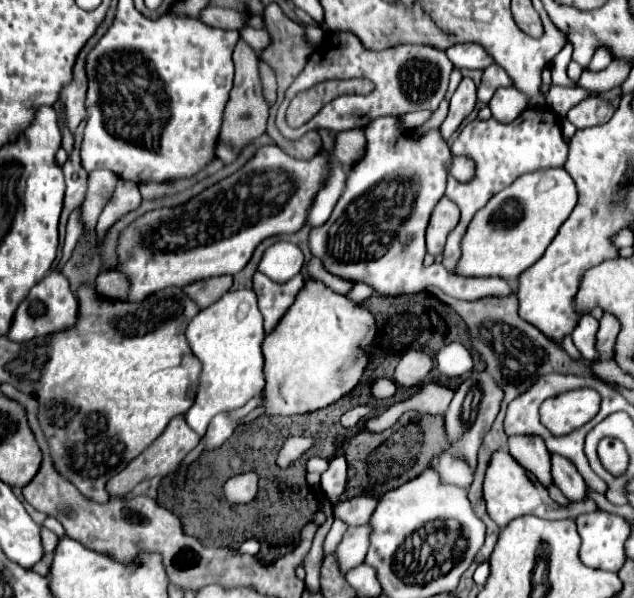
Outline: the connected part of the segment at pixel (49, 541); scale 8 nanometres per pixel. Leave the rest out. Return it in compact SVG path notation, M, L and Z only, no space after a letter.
M42 530L42 546L44 546L44 554L50 556L56 548L56 542L58 542L58 536L50 530Z

